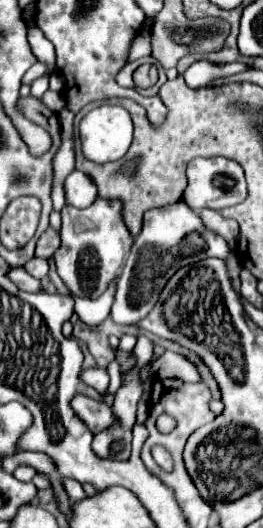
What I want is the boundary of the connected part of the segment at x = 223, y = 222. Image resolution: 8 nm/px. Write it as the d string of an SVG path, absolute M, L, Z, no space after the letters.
M204 209L204 211L200 211L200 213L204 213L206 225L208 225L210 229L216 229L216 233L220 233L230 245L236 245L236 241L238 241L238 224L234 219L226 219L226 217L222 217L218 211L212 211L212 209Z

